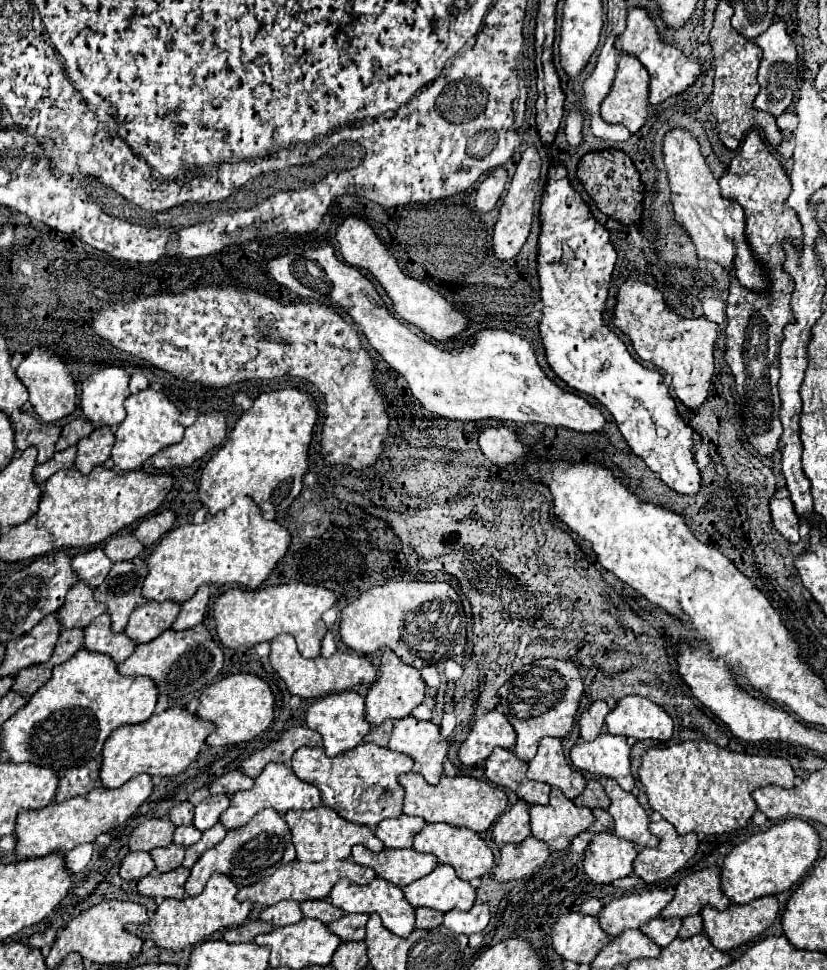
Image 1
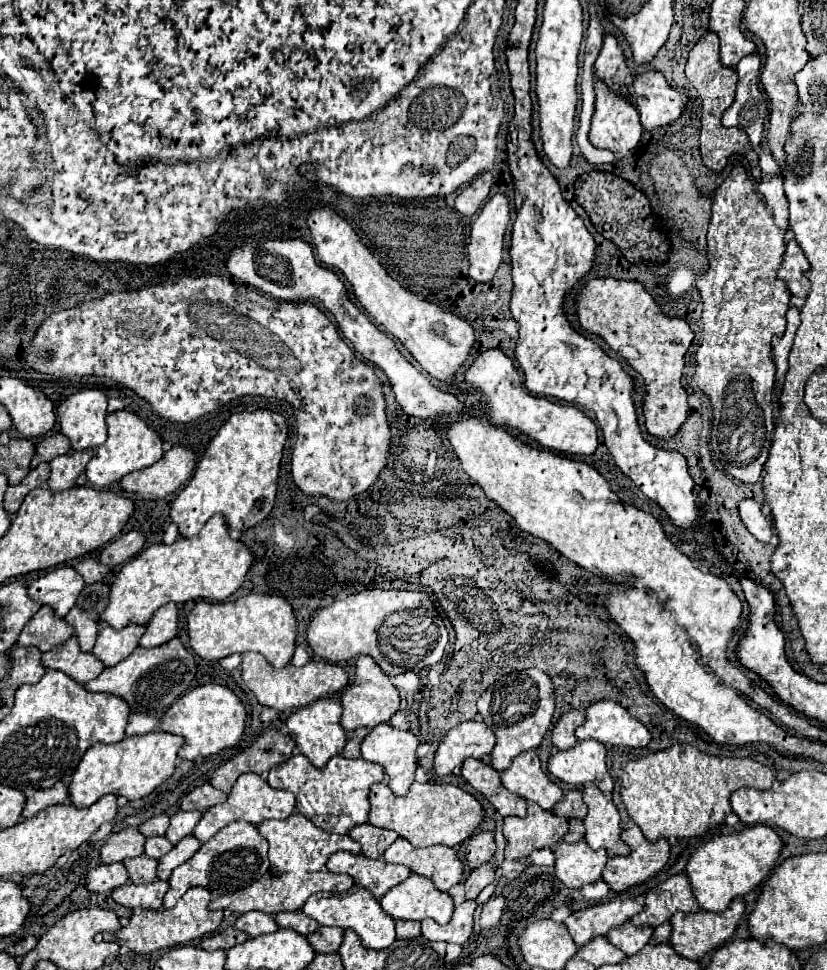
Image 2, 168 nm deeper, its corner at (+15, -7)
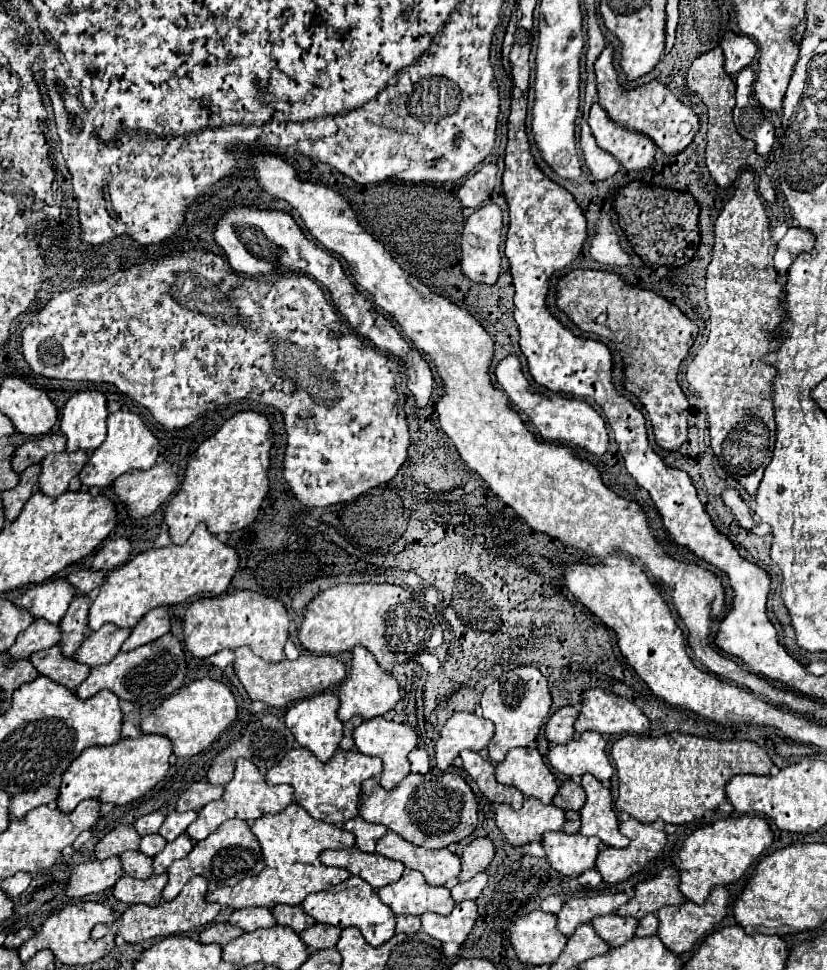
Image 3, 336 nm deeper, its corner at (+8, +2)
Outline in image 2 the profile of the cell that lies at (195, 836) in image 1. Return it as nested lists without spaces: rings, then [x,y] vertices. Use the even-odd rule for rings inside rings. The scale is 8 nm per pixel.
[[[156,836],[156,838],[148,838],[146,840],[146,846],[144,846],[144,854],[148,856],[148,858],[154,858],[154,860],[158,860],[158,858],[162,858],[166,852],[170,852],[172,850],[172,844],[162,836]]]

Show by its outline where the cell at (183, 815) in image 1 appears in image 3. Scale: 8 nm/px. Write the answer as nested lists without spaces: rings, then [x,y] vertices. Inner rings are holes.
[[[153,811],[149,815],[143,815],[135,821],[135,829],[139,835],[149,835],[149,833],[157,833],[159,827],[163,825],[165,821],[165,815],[159,813],[159,811]]]

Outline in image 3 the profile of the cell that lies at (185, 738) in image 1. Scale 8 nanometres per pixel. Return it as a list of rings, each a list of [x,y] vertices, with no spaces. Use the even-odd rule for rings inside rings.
[[[141,733],[133,739],[119,739],[107,747],[89,747],[83,751],[63,773],[63,783],[59,787],[57,807],[65,813],[73,811],[85,799],[101,799],[103,803],[125,805],[149,789],[153,789],[169,771],[169,757],[173,755],[173,743],[165,735]]]

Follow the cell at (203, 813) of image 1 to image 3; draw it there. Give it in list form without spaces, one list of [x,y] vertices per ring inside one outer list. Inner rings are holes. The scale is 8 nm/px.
[[[173,811],[171,815],[167,815],[163,827],[159,829],[159,835],[163,835],[167,841],[173,841],[177,839],[179,835],[183,835],[187,831],[187,827],[197,819],[197,811],[185,811],[185,813],[179,813],[179,811]]]

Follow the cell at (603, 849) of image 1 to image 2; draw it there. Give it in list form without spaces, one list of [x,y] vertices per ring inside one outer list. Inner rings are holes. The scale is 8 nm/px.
[[[560,842],[554,848],[554,854],[554,874],[568,888],[582,888],[584,884],[600,880],[604,864],[608,860],[608,854],[604,850],[592,850],[584,842]]]

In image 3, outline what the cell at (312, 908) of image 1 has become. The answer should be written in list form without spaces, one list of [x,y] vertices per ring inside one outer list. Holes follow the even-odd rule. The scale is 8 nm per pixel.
[[[277,905],[271,911],[273,911],[273,915],[275,915],[279,925],[287,925],[297,933],[301,933],[303,929],[315,925],[315,919],[311,919],[303,911],[303,907],[299,907],[299,905]]]

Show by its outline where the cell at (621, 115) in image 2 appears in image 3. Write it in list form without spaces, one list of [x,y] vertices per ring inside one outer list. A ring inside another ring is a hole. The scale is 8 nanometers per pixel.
[[[593,103],[589,115],[589,127],[597,145],[619,159],[625,169],[645,169],[653,163],[655,143],[647,139],[647,135],[639,135],[637,131],[627,131],[617,123],[607,119],[607,111]]]

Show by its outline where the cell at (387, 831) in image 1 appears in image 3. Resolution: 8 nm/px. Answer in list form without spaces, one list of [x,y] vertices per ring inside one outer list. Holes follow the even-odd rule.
[[[355,817],[355,819],[347,821],[347,823],[343,823],[343,829],[351,831],[357,837],[357,847],[361,851],[367,851],[367,853],[373,853],[375,847],[377,847],[377,841],[387,833],[387,827],[367,823],[361,817]]]

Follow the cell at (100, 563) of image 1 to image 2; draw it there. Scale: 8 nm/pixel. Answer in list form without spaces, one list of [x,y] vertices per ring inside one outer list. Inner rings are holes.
[[[64,566],[32,580],[28,584],[28,596],[42,606],[50,606],[56,618],[64,618],[76,602],[82,588],[84,580],[76,576],[76,570]]]

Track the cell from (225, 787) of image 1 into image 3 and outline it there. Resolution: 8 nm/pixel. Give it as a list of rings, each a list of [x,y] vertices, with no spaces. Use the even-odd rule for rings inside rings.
[[[207,781],[193,783],[177,801],[177,811],[189,811],[189,809],[203,809],[207,803],[219,799],[223,795],[223,787],[211,785]]]

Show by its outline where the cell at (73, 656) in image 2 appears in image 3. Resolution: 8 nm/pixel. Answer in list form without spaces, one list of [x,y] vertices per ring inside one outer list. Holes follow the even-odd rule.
[[[59,645],[35,651],[35,655],[31,655],[31,661],[41,675],[63,683],[69,689],[77,689],[91,671],[91,667],[75,661],[73,657],[63,655],[63,651],[59,651]]]

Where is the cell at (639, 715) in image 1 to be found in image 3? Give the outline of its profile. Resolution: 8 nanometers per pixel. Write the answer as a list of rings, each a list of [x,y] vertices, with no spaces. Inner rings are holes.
[[[591,689],[585,691],[583,703],[581,703],[581,713],[575,721],[575,731],[597,731],[601,735],[649,735],[649,719],[637,709],[629,699],[615,695],[605,689]]]

